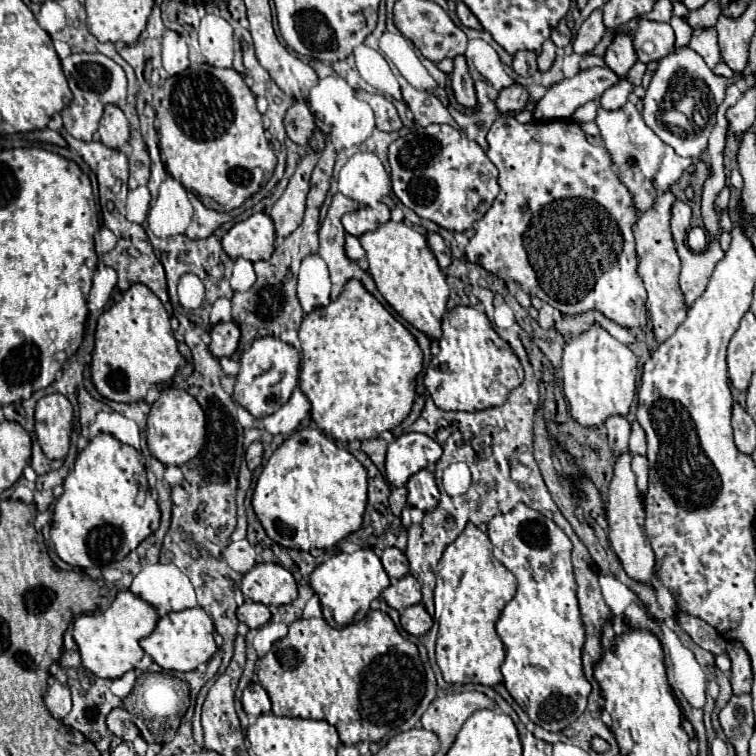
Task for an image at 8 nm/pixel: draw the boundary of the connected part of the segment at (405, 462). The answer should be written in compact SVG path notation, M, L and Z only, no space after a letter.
M405 433L389 443L387 449L387 481L403 487L419 469L435 471L435 463L443 455L441 445L423 433Z

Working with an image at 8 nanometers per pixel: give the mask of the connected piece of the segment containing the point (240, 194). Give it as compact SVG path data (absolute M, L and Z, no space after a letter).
M207 63L189 67L187 71L169 77L163 85L163 99L157 107L159 119L159 147L167 155L167 171L177 175L179 183L195 193L199 201L215 211L231 211L245 199L255 195L263 183L267 183L275 171L277 159L265 139L261 113L255 107L255 95L245 85L243 77L235 69L217 69Z

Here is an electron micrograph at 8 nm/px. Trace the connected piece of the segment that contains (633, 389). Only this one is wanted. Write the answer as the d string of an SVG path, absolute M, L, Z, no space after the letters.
M593 323L577 337L569 337L563 349L563 391L573 417L585 427L603 427L609 415L627 415L637 393L637 357L611 337L599 323Z

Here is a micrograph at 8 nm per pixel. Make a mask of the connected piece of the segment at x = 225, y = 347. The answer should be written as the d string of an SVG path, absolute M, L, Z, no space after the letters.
M229 321L229 323L217 323L211 329L211 343L209 351L213 357L231 357L239 345L239 327Z

